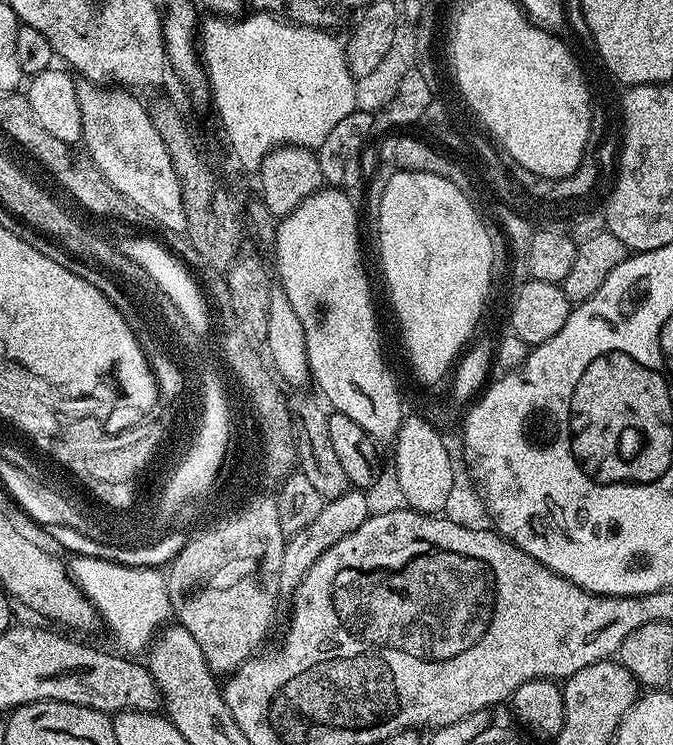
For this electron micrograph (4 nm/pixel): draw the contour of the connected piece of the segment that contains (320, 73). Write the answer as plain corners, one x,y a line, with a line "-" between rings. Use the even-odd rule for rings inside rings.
212,14
209,15
209,20
206,19
199,25
199,35
198,35
198,47
199,53
203,59
204,69
207,72
208,77
208,87
211,88
211,103
214,105
216,103
216,110
218,112
218,116
222,122
222,126
226,132
226,136
228,138
228,142
235,154
238,158
239,162
248,170
252,170
252,172
257,171
259,169
260,164
264,161
264,156
266,153
272,151
275,148
281,146
291,146
293,148
310,148
313,150
319,149
320,144
322,142
326,142
326,134
330,134
330,130
334,130
334,126
338,126
338,122
342,122
342,118
346,118
346,114
350,114
351,112
357,111
356,109
356,101
358,99
358,93
356,93
356,85
357,81
354,79
352,72
348,69
347,64
347,54
345,52
345,45
341,43
339,40
336,41
334,37
332,37
333,33
331,31
325,30
323,28
304,28
300,24
291,23
283,18
277,18
272,14
251,14
252,16
248,16
245,20
243,18
229,18
227,15
217,15

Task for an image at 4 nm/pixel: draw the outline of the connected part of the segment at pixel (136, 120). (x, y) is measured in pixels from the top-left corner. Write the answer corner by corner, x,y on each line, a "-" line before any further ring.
88,79
77,83
78,106
82,110
82,148
85,148
87,159
100,173
122,194
133,209
145,212
156,224
161,224
168,232
183,233
186,229
186,206
182,206
182,190
178,186
178,174
174,174
174,166
170,162
170,154
166,154
166,146
152,125
149,109
144,108
131,91
120,86
101,86

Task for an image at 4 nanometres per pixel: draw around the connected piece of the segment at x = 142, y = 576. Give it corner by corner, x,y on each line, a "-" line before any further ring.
76,556
72,564
70,560
70,575
81,592
91,600
102,624
112,631
117,644
115,647
125,653
143,653
157,631
169,623
172,603
168,581
165,573
155,567
129,567
124,562
111,564
96,556

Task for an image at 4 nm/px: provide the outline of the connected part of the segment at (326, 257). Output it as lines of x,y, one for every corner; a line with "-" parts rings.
325,186
276,224
276,272
306,334
311,383
320,387
335,411
358,422
381,445
391,445
406,409
400,401
401,390
393,387
390,370
380,364
380,352
376,352
368,288
364,288
360,264
356,264
356,219
352,212
357,205
348,196
347,191

